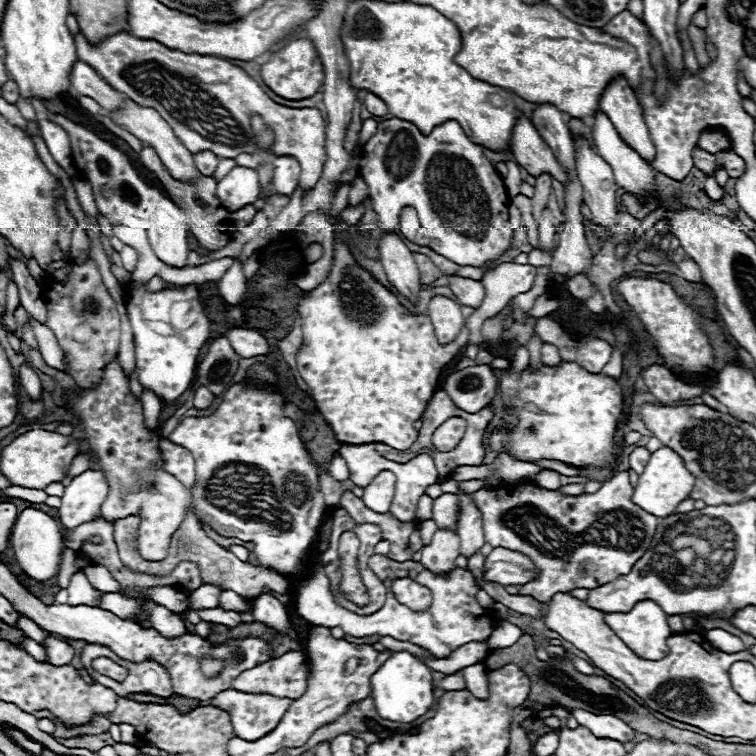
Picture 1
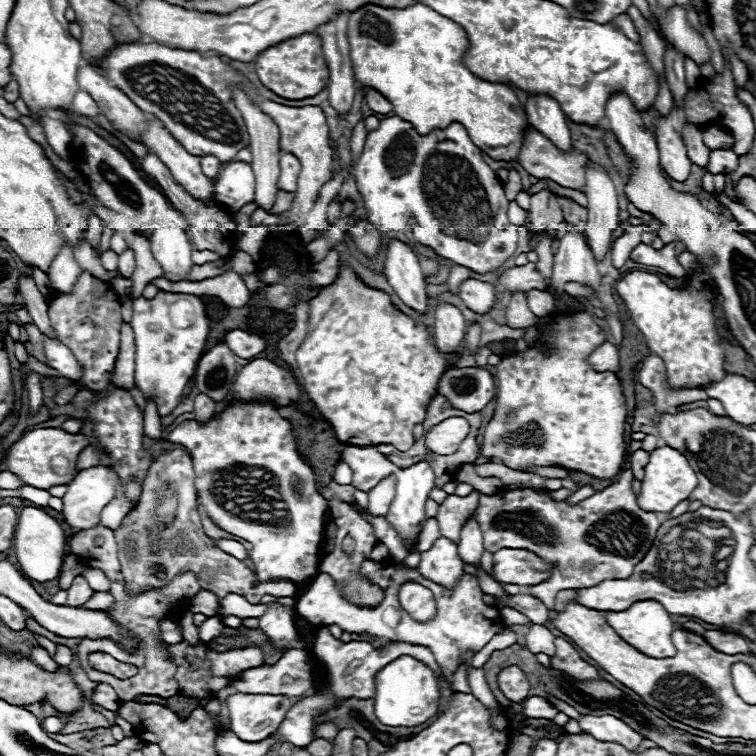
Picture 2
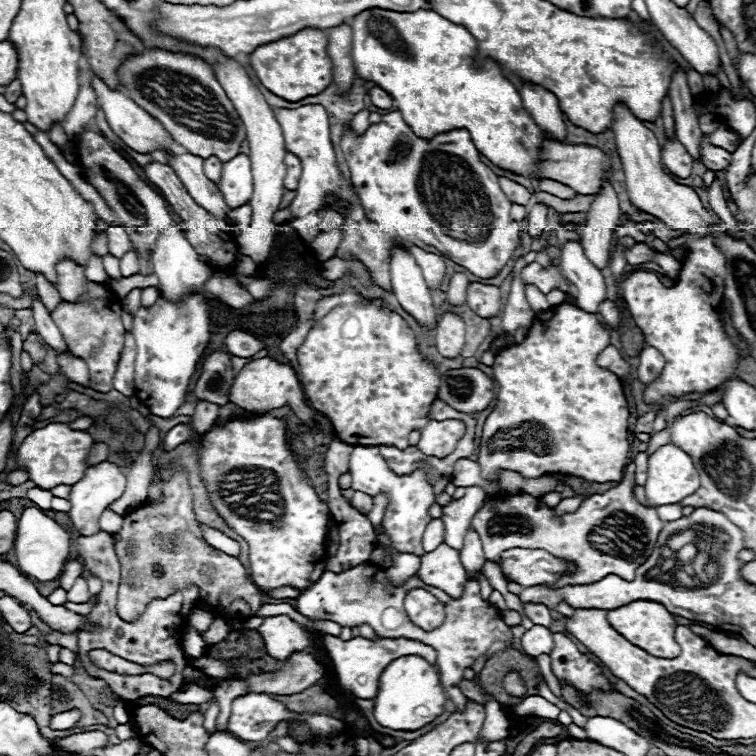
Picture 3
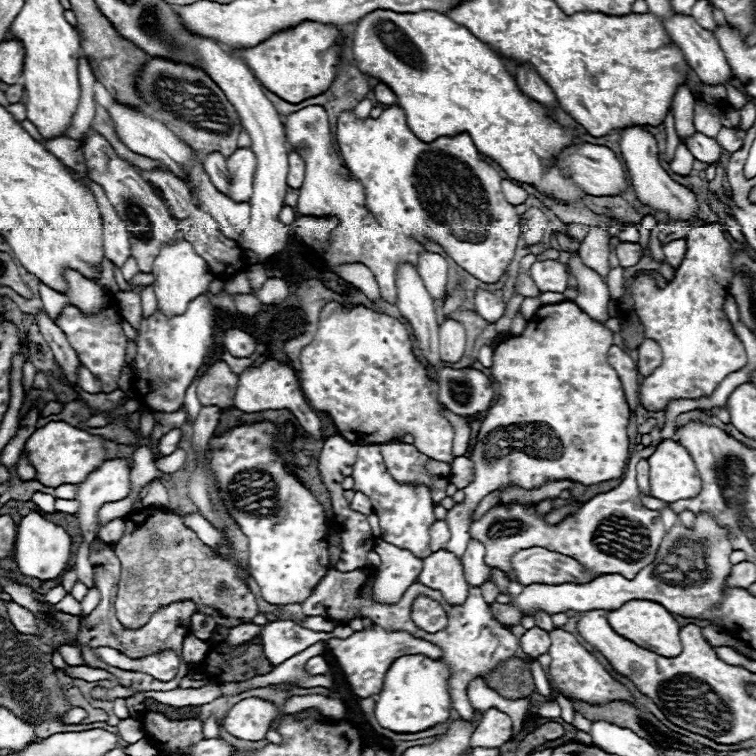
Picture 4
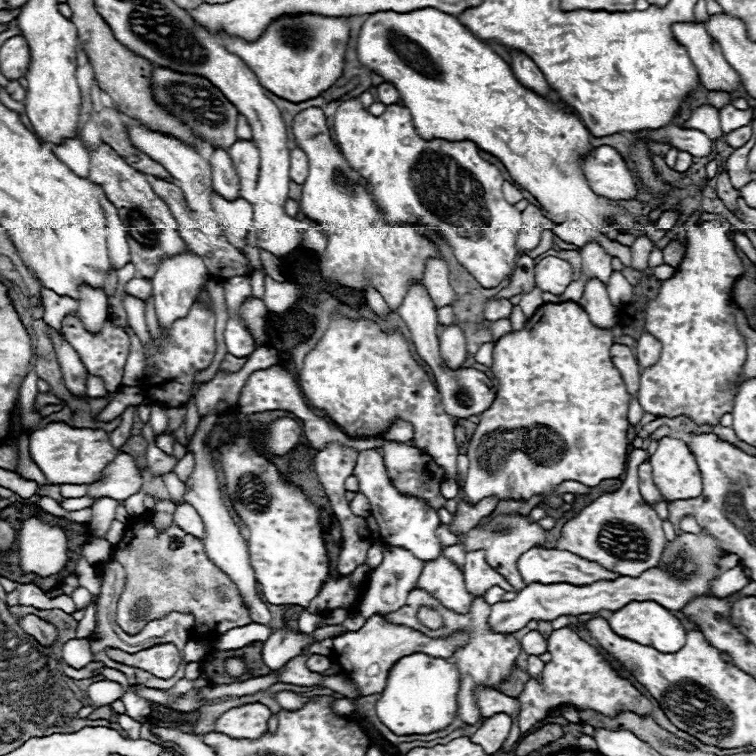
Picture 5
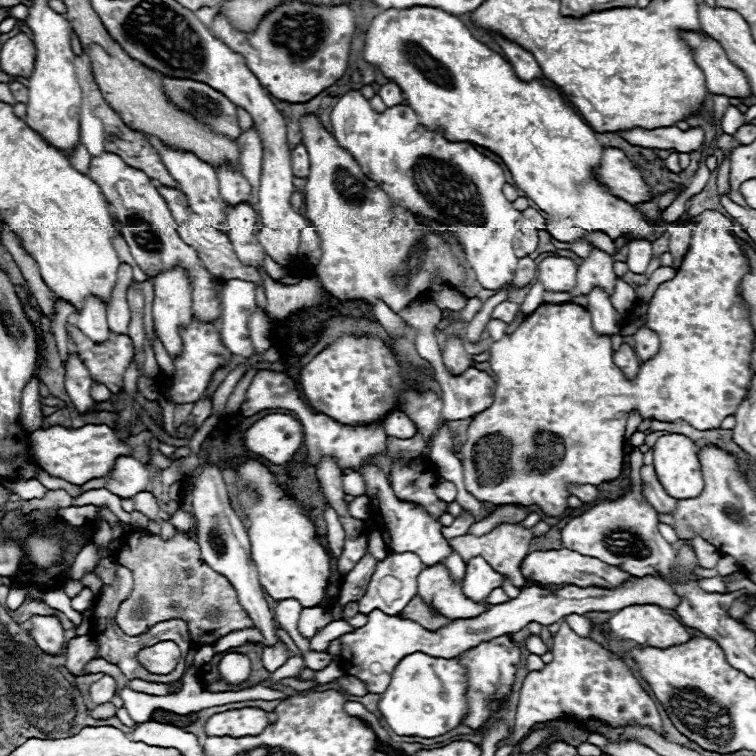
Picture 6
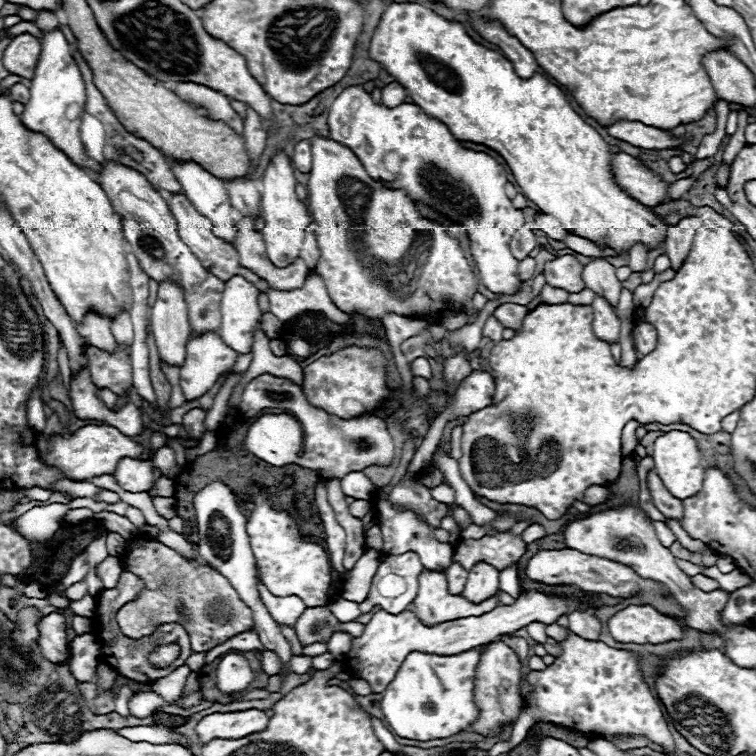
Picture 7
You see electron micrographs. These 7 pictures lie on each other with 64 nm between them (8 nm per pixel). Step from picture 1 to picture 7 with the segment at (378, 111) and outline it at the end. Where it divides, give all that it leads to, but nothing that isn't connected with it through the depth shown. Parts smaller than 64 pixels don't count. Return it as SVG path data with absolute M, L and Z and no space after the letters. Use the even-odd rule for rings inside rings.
M392 82L392 84L386 84L384 88L382 88L382 102L386 104L386 106L398 106L398 104L402 104L406 100L406 88L404 86L400 86L398 82Z

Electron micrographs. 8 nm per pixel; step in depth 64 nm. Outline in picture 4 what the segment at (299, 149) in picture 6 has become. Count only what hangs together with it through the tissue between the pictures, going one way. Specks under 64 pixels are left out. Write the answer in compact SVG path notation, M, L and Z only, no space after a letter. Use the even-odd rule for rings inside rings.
M290 152L288 154L288 178L286 178L286 182L290 188L300 188L302 180L304 180L304 160L296 152Z

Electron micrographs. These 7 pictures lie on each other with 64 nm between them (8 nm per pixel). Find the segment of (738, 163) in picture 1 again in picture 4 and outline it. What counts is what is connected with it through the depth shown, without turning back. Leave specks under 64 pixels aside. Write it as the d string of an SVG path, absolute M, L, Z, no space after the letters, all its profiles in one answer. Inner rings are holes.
M696 132L692 138L686 138L682 144L688 146L688 150L692 152L692 156L700 162L706 164L718 164L722 158L722 148L708 136Z

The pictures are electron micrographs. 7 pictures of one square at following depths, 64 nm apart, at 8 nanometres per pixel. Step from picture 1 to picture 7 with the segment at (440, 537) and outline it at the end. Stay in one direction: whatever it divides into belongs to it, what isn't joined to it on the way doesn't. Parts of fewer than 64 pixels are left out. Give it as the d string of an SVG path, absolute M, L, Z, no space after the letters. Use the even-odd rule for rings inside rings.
M424 570L418 580L418 596L414 600L414 612L426 626L434 626L448 620L468 618L468 616L480 616L484 612L490 612L498 606L496 596L472 604L462 594L450 594L448 592L448 580L442 570Z

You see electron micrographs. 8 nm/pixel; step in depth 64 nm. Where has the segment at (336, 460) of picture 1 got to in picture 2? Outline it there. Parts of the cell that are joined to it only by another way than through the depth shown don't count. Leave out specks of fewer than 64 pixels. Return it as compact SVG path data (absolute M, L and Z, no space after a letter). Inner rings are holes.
M340 462L340 464L336 466L334 474L332 474L332 480L338 482L338 484L350 484L350 482L352 482L352 470L350 470L344 462Z

